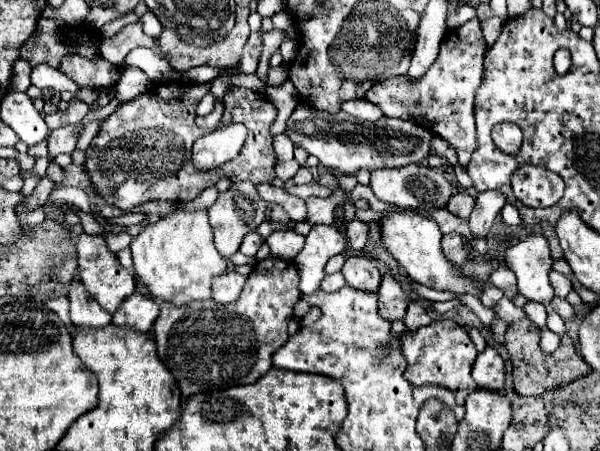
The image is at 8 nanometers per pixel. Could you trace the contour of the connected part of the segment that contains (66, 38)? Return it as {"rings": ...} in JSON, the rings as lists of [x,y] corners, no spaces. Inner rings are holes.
{"rings":[[[39,20],[39,34],[31,36],[21,46],[19,58],[27,60],[31,68],[39,64],[59,68],[65,56],[85,56],[87,60],[101,58],[99,32],[87,26],[65,28],[65,24],[57,24],[57,20],[47,20],[41,26]]]}

